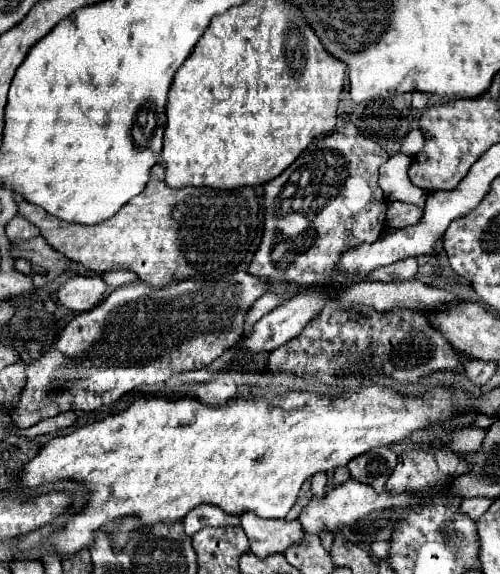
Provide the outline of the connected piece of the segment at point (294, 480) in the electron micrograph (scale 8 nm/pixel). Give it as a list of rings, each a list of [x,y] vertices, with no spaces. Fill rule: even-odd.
[[[370,383],[370,385],[362,385],[362,389],[358,389],[356,393],[352,393],[350,397],[340,397],[340,399],[330,399],[330,397],[316,397],[316,395],[310,395],[310,393],[290,393],[288,397],[268,397],[268,399],[260,399],[260,397],[250,397],[250,399],[238,399],[234,403],[228,403],[226,407],[206,407],[202,405],[200,401],[194,401],[190,397],[184,397],[184,399],[138,399],[136,403],[132,403],[132,407],[128,407],[126,411],[118,413],[118,415],[112,415],[112,417],[106,417],[104,421],[98,421],[98,423],[92,423],[92,425],[86,425],[82,429],[76,429],[72,431],[70,435],[62,435],[62,437],[54,437],[50,439],[38,453],[38,457],[34,457],[34,461],[28,461],[24,467],[22,467],[22,473],[20,473],[20,481],[18,481],[18,487],[20,489],[36,489],[40,485],[46,485],[46,483],[56,483],[56,481],[62,481],[62,479],[72,479],[72,481],[78,481],[78,483],[84,483],[86,485],[86,491],[88,491],[88,499],[84,503],[84,507],[76,513],[76,517],[72,517],[70,521],[66,521],[62,525],[62,529],[58,529],[56,533],[52,533],[48,537],[48,545],[54,553],[58,553],[60,557],[72,557],[76,555],[80,549],[88,549],[92,543],[94,543],[94,533],[98,529],[106,529],[110,523],[114,523],[118,517],[122,519],[118,523],[118,531],[114,533],[112,537],[112,547],[114,551],[122,551],[124,545],[130,541],[130,533],[134,529],[138,529],[138,525],[156,525],[156,523],[178,523],[186,517],[186,513],[198,505],[216,505],[220,507],[224,513],[228,515],[242,515],[246,511],[252,511],[256,513],[258,517],[262,519],[282,519],[286,517],[286,513],[292,509],[292,505],[296,503],[296,497],[298,497],[298,491],[302,487],[302,483],[312,477],[314,473],[320,473],[320,471],[332,471],[336,467],[342,467],[342,465],[348,465],[348,461],[352,461],[354,457],[378,447],[378,445],[392,445],[396,441],[402,441],[404,437],[412,435],[414,431],[420,431],[428,425],[434,425],[434,423],[442,423],[446,419],[450,419],[454,413],[460,413],[464,407],[466,407],[466,401],[468,401],[468,395],[460,389],[450,389],[450,387],[434,387],[430,389],[430,393],[426,397],[402,397],[398,395],[394,389],[390,387],[382,387],[382,385],[376,385],[376,383]]]

